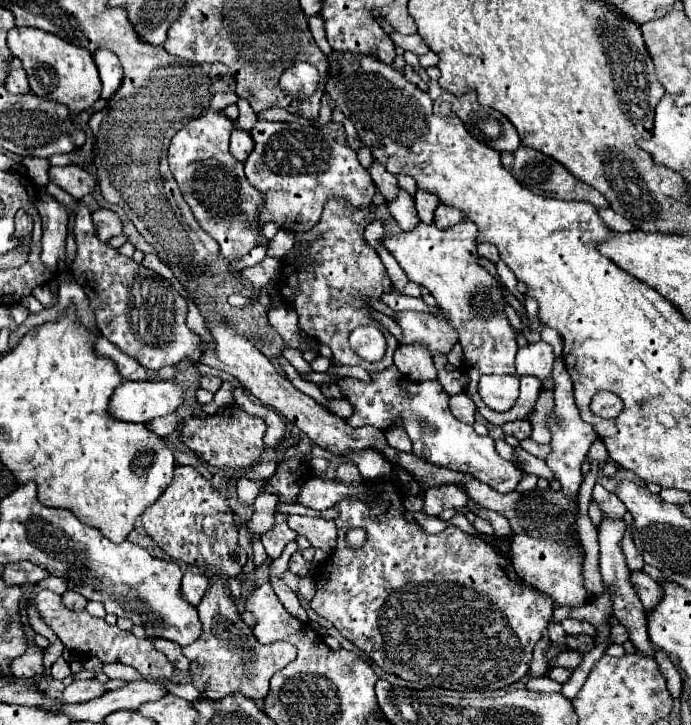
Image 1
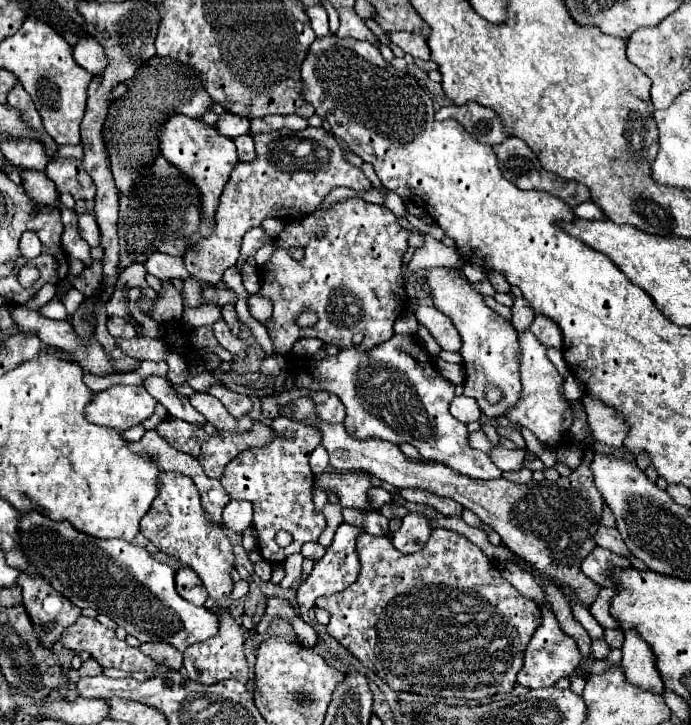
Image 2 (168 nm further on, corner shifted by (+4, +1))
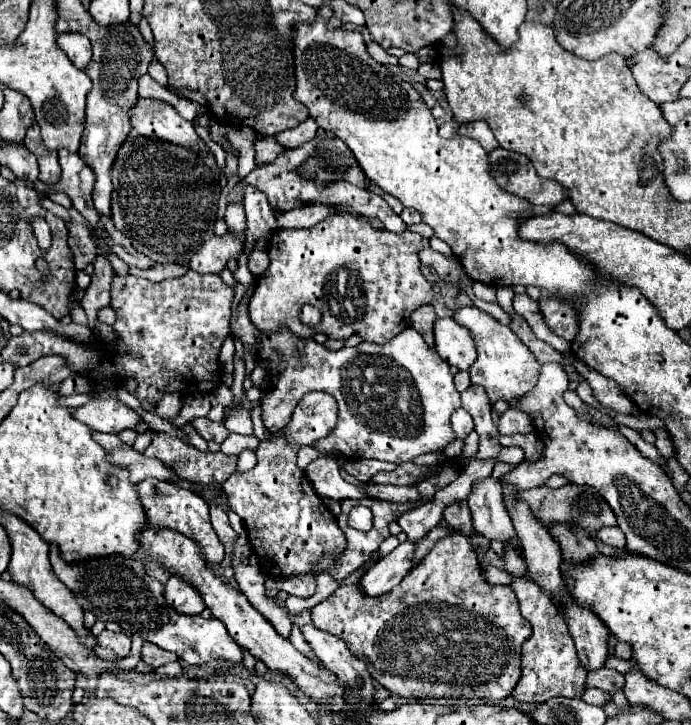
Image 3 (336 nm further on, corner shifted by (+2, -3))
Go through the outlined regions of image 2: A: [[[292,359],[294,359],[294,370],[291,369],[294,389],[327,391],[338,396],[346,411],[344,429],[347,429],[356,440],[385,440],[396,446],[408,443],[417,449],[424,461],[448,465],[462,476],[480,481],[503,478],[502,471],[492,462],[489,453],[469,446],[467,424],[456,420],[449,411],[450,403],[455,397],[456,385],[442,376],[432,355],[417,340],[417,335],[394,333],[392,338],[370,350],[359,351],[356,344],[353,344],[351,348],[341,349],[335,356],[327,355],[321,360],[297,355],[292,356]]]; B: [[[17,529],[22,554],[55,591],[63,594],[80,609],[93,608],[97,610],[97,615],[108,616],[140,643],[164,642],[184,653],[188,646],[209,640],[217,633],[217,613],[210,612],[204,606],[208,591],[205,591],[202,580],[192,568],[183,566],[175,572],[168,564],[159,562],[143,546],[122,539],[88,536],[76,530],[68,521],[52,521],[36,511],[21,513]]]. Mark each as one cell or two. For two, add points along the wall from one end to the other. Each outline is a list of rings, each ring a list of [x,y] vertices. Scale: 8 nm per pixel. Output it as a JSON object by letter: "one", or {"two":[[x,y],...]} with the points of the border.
{"A":"one","B":{"two":[[175,572],[174,585],[178,594],[196,605],[203,606]]}}

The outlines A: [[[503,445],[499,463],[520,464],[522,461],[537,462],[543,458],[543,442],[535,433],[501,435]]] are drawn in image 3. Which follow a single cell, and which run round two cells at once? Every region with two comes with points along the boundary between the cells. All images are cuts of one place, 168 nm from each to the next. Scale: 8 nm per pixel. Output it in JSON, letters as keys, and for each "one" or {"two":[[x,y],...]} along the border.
{"A":{"two":[[503,447],[510,445],[518,446],[523,452],[525,460]]}}

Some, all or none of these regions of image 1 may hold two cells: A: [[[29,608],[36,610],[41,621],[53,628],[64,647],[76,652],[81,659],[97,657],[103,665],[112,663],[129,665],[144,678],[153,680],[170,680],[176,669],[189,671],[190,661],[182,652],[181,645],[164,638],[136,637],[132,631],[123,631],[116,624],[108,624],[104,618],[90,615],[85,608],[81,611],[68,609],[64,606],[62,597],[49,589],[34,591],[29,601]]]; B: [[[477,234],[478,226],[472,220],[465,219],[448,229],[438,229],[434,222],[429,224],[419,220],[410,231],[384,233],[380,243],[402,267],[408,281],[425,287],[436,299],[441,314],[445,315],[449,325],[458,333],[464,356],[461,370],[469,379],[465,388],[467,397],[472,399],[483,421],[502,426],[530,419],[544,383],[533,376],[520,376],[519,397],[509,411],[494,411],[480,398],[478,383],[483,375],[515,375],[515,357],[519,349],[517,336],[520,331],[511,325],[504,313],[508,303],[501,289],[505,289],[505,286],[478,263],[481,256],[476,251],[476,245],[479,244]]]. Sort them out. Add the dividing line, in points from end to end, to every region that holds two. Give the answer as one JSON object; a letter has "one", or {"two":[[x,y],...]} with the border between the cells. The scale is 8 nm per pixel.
{"A":{"two":[[153,639],[152,645],[176,668]]},"B":"one"}

